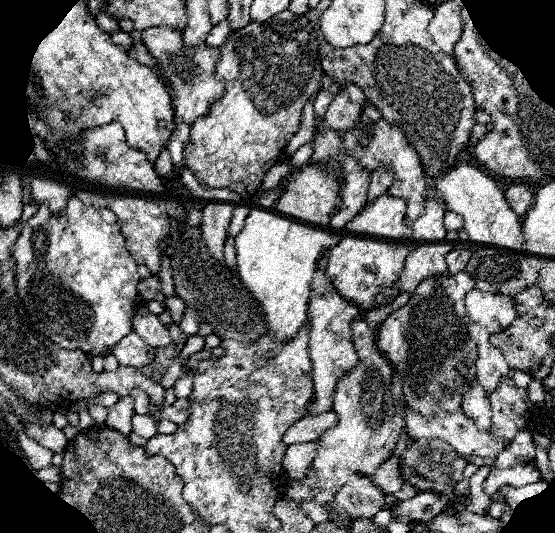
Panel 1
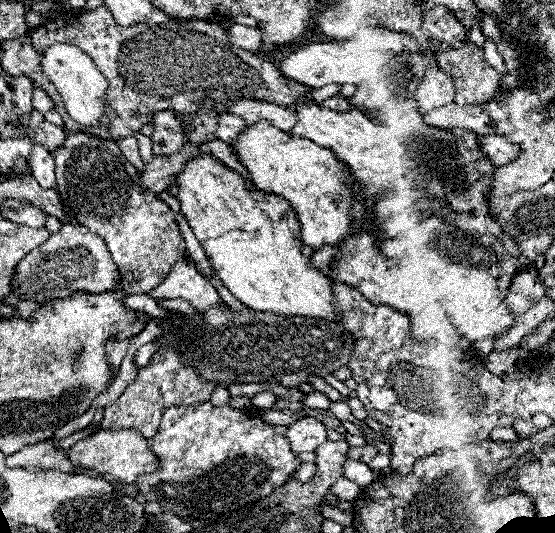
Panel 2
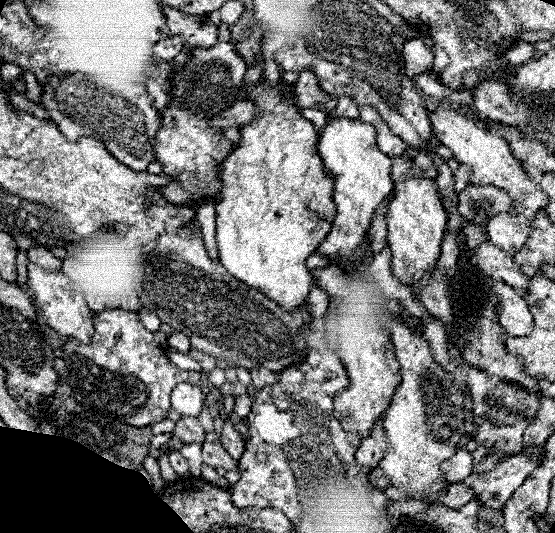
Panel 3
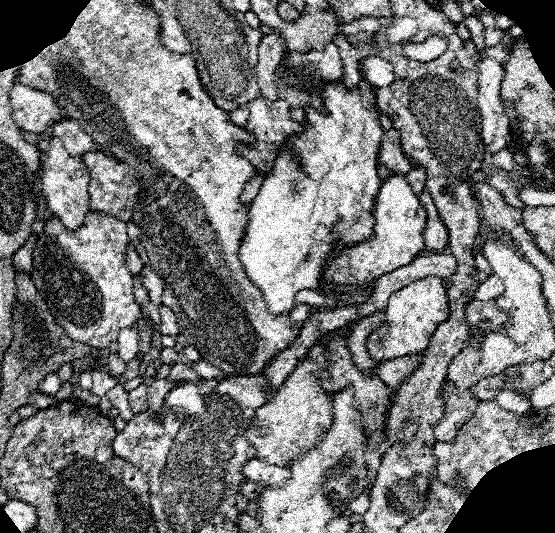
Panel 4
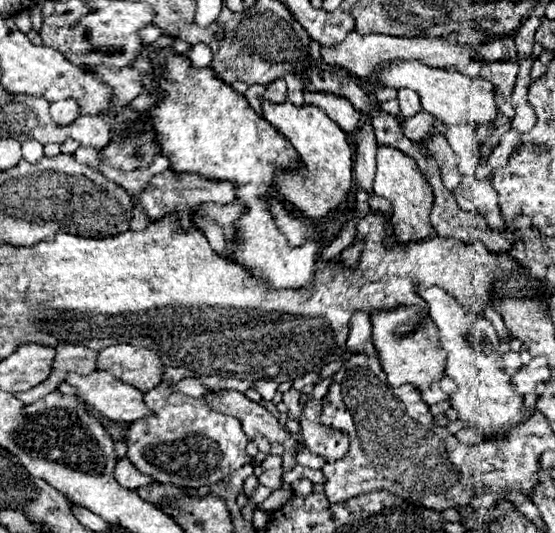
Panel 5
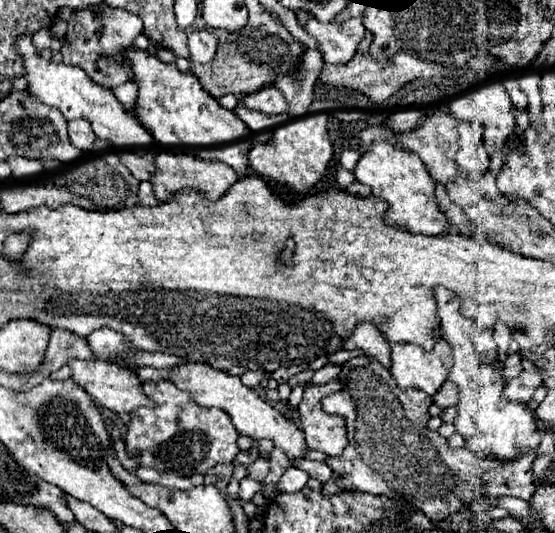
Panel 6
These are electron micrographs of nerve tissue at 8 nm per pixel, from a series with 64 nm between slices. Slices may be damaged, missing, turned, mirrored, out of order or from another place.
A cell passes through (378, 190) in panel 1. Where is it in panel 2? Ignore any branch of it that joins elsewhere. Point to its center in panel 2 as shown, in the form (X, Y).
(232, 125)

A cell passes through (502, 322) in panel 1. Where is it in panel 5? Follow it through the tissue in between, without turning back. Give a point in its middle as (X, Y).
(463, 140)

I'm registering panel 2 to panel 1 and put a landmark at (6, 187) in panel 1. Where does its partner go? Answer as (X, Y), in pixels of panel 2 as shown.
(105, 505)

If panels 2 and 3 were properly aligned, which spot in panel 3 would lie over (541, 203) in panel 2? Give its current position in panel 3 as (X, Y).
(518, 397)

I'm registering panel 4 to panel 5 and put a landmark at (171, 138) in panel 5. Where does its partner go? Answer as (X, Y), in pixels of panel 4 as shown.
(316, 105)

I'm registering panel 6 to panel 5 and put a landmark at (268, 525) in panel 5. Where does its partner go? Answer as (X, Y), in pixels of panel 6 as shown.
(260, 516)

